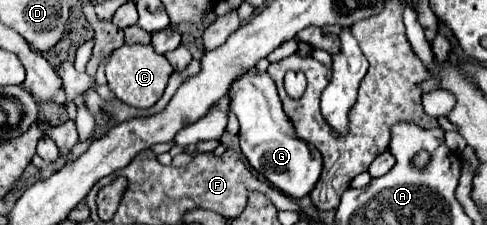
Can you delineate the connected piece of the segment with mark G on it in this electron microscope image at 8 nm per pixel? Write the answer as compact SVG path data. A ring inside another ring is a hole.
M249 68L245 74L241 74L237 80L231 82L229 100L231 100L229 108L233 114L237 114L241 126L239 144L249 164L287 196L291 198L307 196L315 186L315 182L319 180L323 158L313 144L303 142L295 134L293 124L283 112L271 76L267 72L257 72L257 68Z

